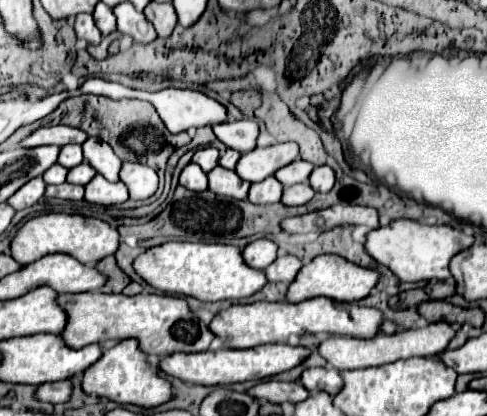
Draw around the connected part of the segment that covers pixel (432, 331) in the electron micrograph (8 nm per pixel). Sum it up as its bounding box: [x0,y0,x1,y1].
[319,322,455,372]

